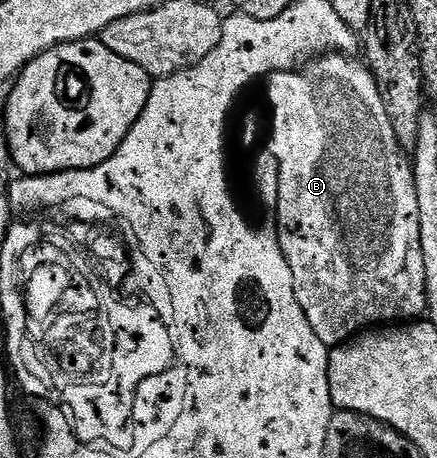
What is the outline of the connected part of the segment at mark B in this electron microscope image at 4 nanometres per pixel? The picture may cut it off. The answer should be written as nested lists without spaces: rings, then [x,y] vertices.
[[[324,55],[324,62],[309,67],[303,75],[278,75],[274,79],[274,106],[268,115],[275,120],[277,131],[274,134],[273,151],[281,164],[281,203],[278,204],[278,218],[281,225],[282,247],[285,248],[287,259],[294,268],[297,280],[300,309],[312,325],[312,333],[333,349],[355,338],[359,333],[377,328],[379,325],[394,325],[403,318],[402,314],[410,307],[410,298],[414,295],[414,283],[410,280],[410,254],[415,254],[418,241],[418,210],[416,209],[416,185],[414,172],[401,150],[396,149],[394,134],[388,125],[388,113],[384,113],[384,101],[380,101],[380,89],[376,85],[370,68],[365,71],[354,67],[342,59],[332,59]]]

